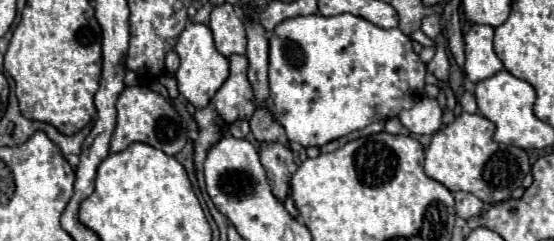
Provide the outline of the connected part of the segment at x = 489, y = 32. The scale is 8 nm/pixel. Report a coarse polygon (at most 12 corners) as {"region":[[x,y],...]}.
{"region":[[474,24],[464,36],[464,74],[478,84],[502,70],[494,28]]}

